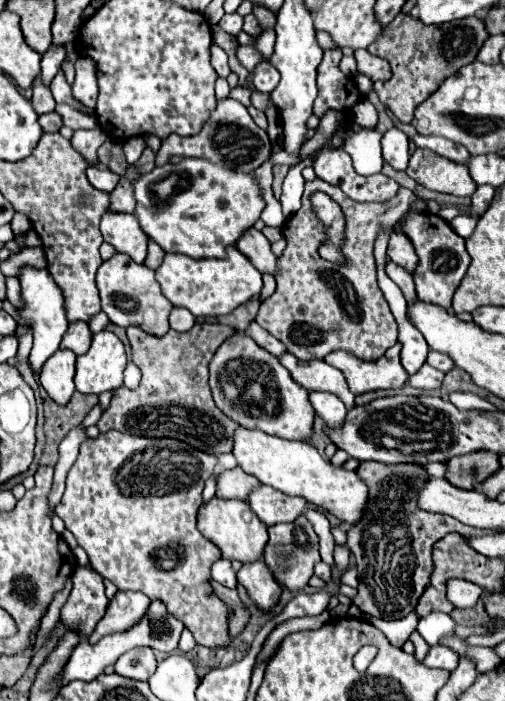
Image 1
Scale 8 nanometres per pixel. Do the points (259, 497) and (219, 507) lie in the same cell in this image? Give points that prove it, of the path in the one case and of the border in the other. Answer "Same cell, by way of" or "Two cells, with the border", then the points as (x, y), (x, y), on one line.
Two cells, with the border (247, 500), (249, 507), (252, 508), (256, 516), (267, 527)

